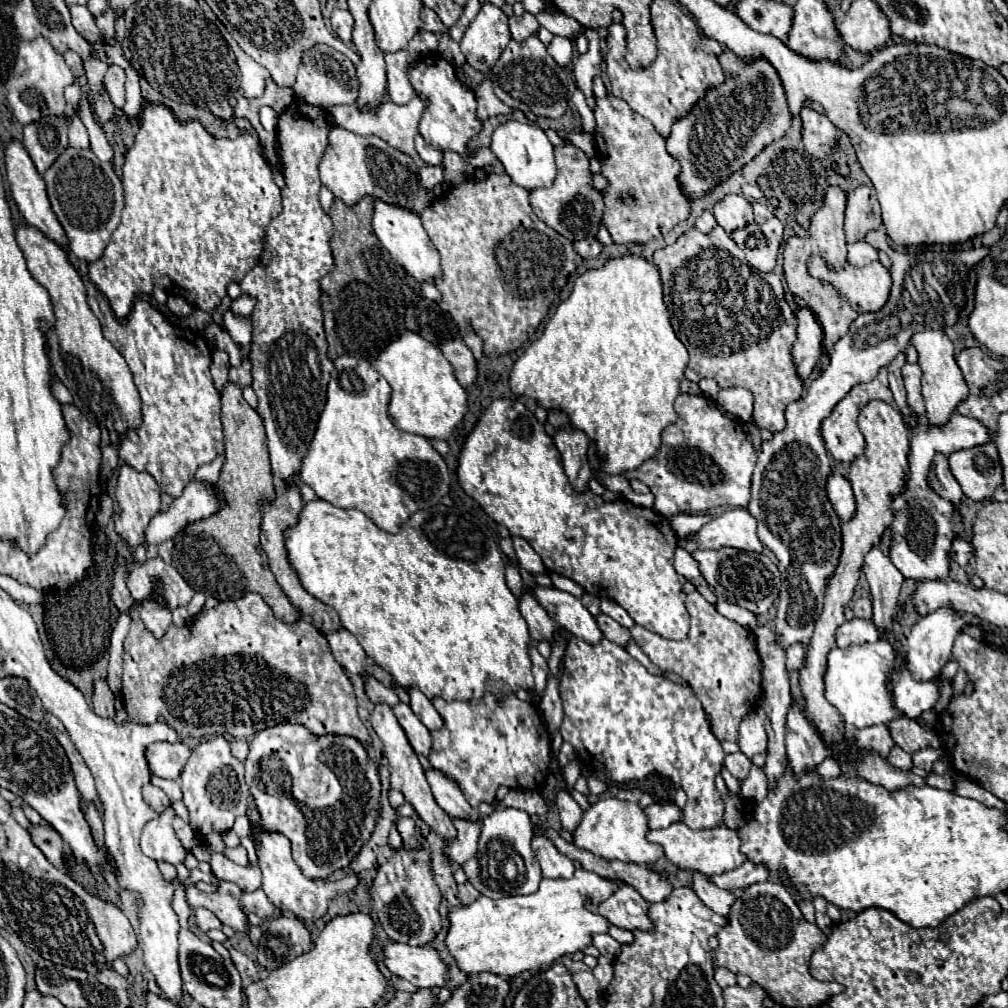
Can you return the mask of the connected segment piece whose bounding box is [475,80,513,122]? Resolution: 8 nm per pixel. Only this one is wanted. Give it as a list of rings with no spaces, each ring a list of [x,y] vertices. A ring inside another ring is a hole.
[[[483,80],[483,84],[477,88],[475,92],[475,98],[477,98],[477,118],[483,122],[491,116],[499,116],[499,114],[509,114],[513,112],[509,106],[505,106],[495,94],[493,94],[493,88],[491,88],[491,82],[489,80]]]

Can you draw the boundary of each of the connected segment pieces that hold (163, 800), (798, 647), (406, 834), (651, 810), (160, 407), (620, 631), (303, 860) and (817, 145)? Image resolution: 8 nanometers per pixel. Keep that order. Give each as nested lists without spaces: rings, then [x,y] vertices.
[[[145,784],[143,794],[145,794],[145,800],[147,800],[157,812],[163,812],[163,810],[171,804],[169,798],[167,798],[167,794],[165,794],[161,788],[153,786],[153,784]]]
[[[801,642],[789,646],[787,648],[787,668],[801,670],[801,664],[805,664],[805,652],[807,652],[807,646]]]
[[[402,817],[397,821],[397,830],[403,840],[408,839],[415,831],[416,822],[413,817]]]
[[[653,804],[645,808],[645,816],[651,830],[667,828],[673,822],[679,822],[683,818],[683,812],[675,804]]]
[[[97,292],[95,298],[105,316],[103,334],[129,364],[143,402],[141,426],[125,430],[119,442],[119,458],[135,470],[149,472],[161,492],[177,498],[203,464],[213,462],[225,452],[219,420],[219,392],[209,372],[211,348],[203,336],[173,326],[145,300],[133,302],[129,322],[121,324],[109,300],[101,292]]]
[[[599,614],[599,616],[595,616],[595,620],[597,620],[603,636],[609,638],[611,642],[617,642],[617,644],[621,644],[621,646],[625,646],[625,644],[629,642],[629,638],[631,638],[629,630],[623,628],[623,626],[619,626],[619,624],[617,624],[613,618],[609,618],[607,614]]]
[[[291,722],[265,728],[249,746],[245,780],[261,814],[261,826],[271,832],[283,832],[291,840],[293,858],[307,878],[327,878],[335,870],[345,868],[375,830],[381,810],[377,764],[369,758],[365,746],[353,736],[315,736],[309,728]]]
[[[809,108],[801,110],[801,120],[805,150],[815,158],[825,158],[837,142],[837,128],[827,116]]]

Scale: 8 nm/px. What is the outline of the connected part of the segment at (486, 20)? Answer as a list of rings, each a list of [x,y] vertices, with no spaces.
[[[483,2],[479,14],[461,38],[461,52],[475,70],[491,70],[511,40],[507,16],[491,2]]]

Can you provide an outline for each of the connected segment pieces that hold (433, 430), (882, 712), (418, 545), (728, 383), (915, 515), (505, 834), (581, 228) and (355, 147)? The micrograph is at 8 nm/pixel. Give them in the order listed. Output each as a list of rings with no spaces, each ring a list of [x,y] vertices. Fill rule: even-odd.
[[[403,332],[397,340],[389,342],[371,366],[389,382],[391,400],[389,416],[393,424],[405,432],[425,438],[447,440],[453,428],[467,412],[467,394],[453,376],[451,364],[443,358],[441,350],[415,332]]]
[[[887,640],[849,648],[833,648],[829,652],[829,664],[825,672],[825,698],[839,710],[849,730],[887,724],[899,716],[899,710],[891,704],[891,694],[885,688],[885,672],[889,666],[893,666],[893,658],[895,650]]]
[[[313,500],[313,502],[305,502],[305,506],[299,514],[299,522],[285,530],[285,548],[287,548],[289,564],[295,570],[301,586],[311,596],[315,596],[323,604],[331,606],[339,614],[343,628],[349,630],[359,640],[365,654],[369,658],[373,658],[383,670],[387,670],[399,686],[403,686],[403,688],[417,686],[427,698],[441,696],[443,700],[473,700],[473,698],[481,698],[483,692],[487,692],[487,690],[497,696],[503,696],[503,694],[515,692],[517,688],[525,688],[525,690],[533,688],[531,660],[527,656],[527,646],[531,644],[527,624],[519,614],[517,598],[509,592],[509,588],[505,584],[505,564],[503,564],[501,552],[493,540],[493,534],[475,516],[463,514],[457,508],[447,508],[445,504],[437,504],[429,510],[417,510],[413,516],[409,516],[409,520],[405,524],[401,524],[397,534],[389,534],[389,532],[379,530],[361,510],[343,510],[325,500]],[[465,532],[467,532],[467,562],[465,562],[465,554],[463,554]]]
[[[717,226],[713,232],[703,234],[697,228],[685,230],[675,244],[655,250],[653,264],[659,270],[663,284],[663,300],[669,310],[671,326],[677,338],[689,352],[689,368],[699,378],[713,378],[721,388],[745,386],[755,396],[753,420],[771,432],[785,428],[783,412],[787,404],[795,402],[803,394],[803,382],[797,378],[791,362],[791,346],[795,342],[795,314],[785,302],[783,286],[777,274],[759,272],[749,266],[741,248],[729,238],[729,234]]]
[[[953,414],[949,416],[949,424],[945,428],[933,428],[929,422],[917,422],[911,428],[911,450],[907,458],[907,476],[905,476],[905,490],[893,500],[891,510],[895,516],[905,516],[905,526],[897,528],[891,524],[891,550],[889,558],[897,566],[897,570],[911,580],[943,580],[949,572],[949,550],[951,542],[963,532],[963,518],[959,514],[959,508],[937,496],[929,484],[929,466],[933,456],[937,454],[937,448],[941,454],[951,454],[961,448],[973,448],[979,444],[985,444],[991,440],[991,434],[983,424],[979,424],[973,418]]]
[[[499,808],[483,818],[483,832],[479,836],[479,850],[475,858],[463,864],[469,882],[489,898],[503,898],[515,894],[533,894],[541,882],[541,866],[531,848],[533,822],[527,812],[517,808]]]
[[[571,144],[555,148],[555,164],[557,164],[557,178],[553,186],[549,188],[539,188],[529,194],[529,202],[533,212],[537,214],[539,220],[543,220],[549,228],[559,232],[571,242],[585,240],[589,236],[597,236],[599,226],[603,224],[603,212],[605,212],[605,202],[603,194],[593,188],[591,180],[593,174],[589,170],[589,158],[577,150]]]
[[[331,124],[329,144],[319,162],[319,172],[323,186],[329,188],[337,198],[341,198],[349,206],[359,202],[361,196],[369,194],[373,198],[409,208],[415,214],[419,214],[423,208],[427,208],[433,202],[433,194],[421,186],[417,176],[417,166],[407,154],[389,146],[377,136],[365,138],[345,130],[339,124]]]

